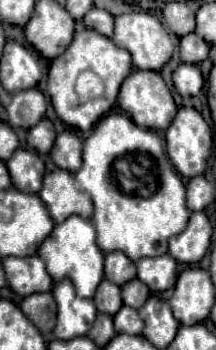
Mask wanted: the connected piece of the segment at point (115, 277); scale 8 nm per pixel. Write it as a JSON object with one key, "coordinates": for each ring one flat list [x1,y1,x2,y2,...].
{"coordinates":[[123,252,105,254,105,278,117,286,127,284,135,278,135,262,131,262]]}

